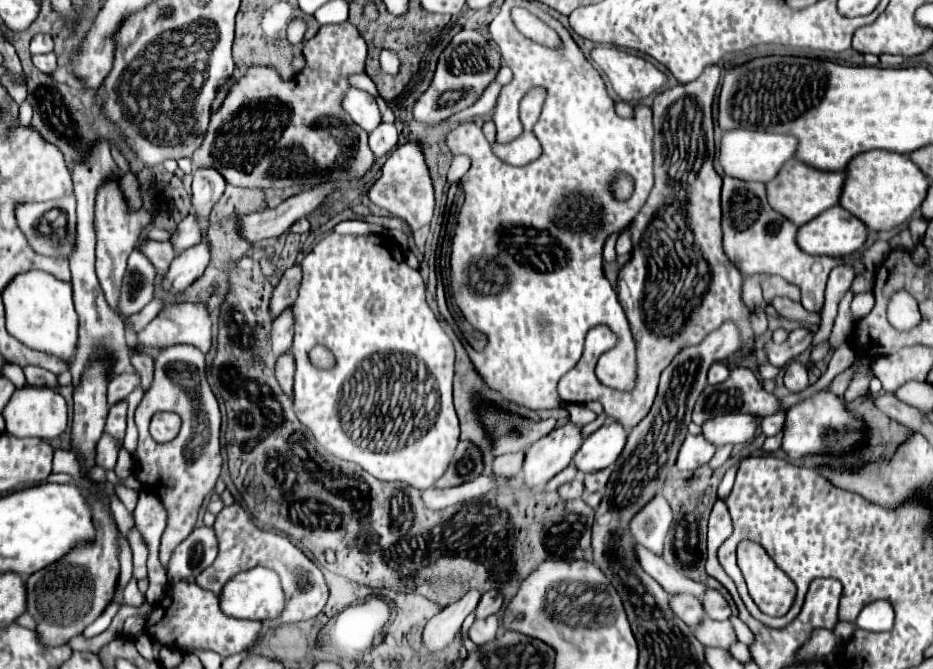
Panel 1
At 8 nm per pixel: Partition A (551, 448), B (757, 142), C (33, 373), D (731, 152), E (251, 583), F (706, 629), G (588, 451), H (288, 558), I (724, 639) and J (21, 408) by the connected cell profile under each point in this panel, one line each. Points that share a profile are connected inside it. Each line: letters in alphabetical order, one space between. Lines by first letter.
A
B D
C
E
F I
G
H
J

